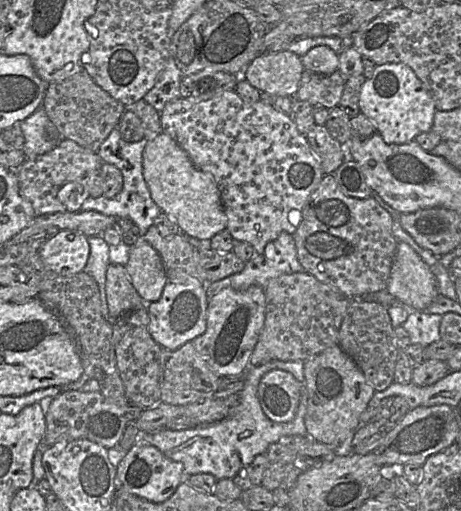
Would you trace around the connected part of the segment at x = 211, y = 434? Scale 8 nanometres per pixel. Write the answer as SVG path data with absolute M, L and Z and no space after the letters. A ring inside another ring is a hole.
M272 360L265 364L258 366L249 366L246 371L246 383L243 390L239 393L240 402L238 406L233 410L233 412L225 419L209 424L194 427L191 429L184 430L171 430L163 428L156 432L143 432L138 431L136 434L136 445L152 445L158 448L165 456L172 459L173 461L181 462L184 466L185 476L191 476L195 474L208 473L213 475L217 480L221 479L233 479L238 472L249 465L254 458L265 453L271 444L277 443L279 439L283 436L307 436L307 430L305 426L305 415L307 412L307 388L306 393L302 389L302 384L304 384L304 363L305 361L280 361ZM280 369L291 373L298 382L301 383L301 396L300 403L297 409L294 419L286 423L277 423L270 420L263 412L259 398L258 398L258 386L261 378L271 370Z

